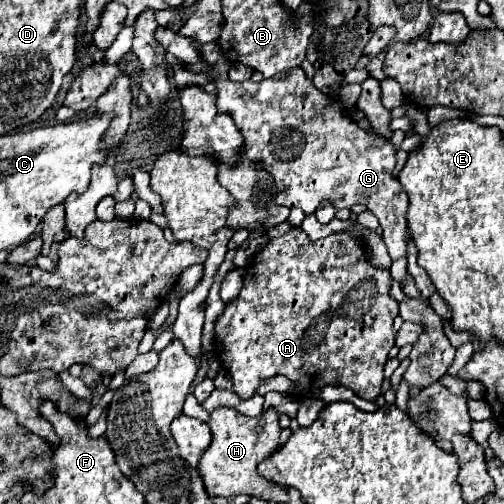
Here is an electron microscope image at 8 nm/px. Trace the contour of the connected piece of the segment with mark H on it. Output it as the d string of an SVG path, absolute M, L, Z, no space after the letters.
M216 409L210 413L210 429L212 429L212 443L208 451L202 455L198 467L200 467L200 477L204 481L204 487L210 497L232 497L232 495L252 495L264 501L274 501L274 503L286 503L288 493L282 487L276 487L274 483L268 483L260 473L258 473L258 463L264 461L268 455L278 451L280 443L280 425L276 411L270 409L264 415L264 431L254 433L254 427L258 425L260 417L250 419L240 415L234 409Z

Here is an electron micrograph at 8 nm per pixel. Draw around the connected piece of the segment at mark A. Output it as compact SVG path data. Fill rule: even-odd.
M292 229L290 233L272 239L254 257L254 261L246 267L246 279L244 279L244 287L242 287L238 299L234 299L232 303L228 303L224 307L224 313L216 319L216 349L218 349L218 359L228 369L228 373L232 377L234 393L240 399L250 399L264 379L270 379L274 375L284 375L294 385L294 389L292 389L294 397L302 395L302 397L314 397L314 399L318 399L320 391L326 385L344 385L344 387L350 387L358 397L368 399L368 401L376 401L378 395L380 395L380 389L382 389L382 381L384 381L384 363L388 361L388 351L394 347L394 339L396 339L396 331L392 329L392 323L394 323L394 317L398 315L398 303L388 295L390 281L392 281L390 271L376 269L376 267L370 265L368 255L366 255L362 243L356 239L356 235L352 231L342 231L342 233L328 235L326 239L310 241L310 237L302 229Z

